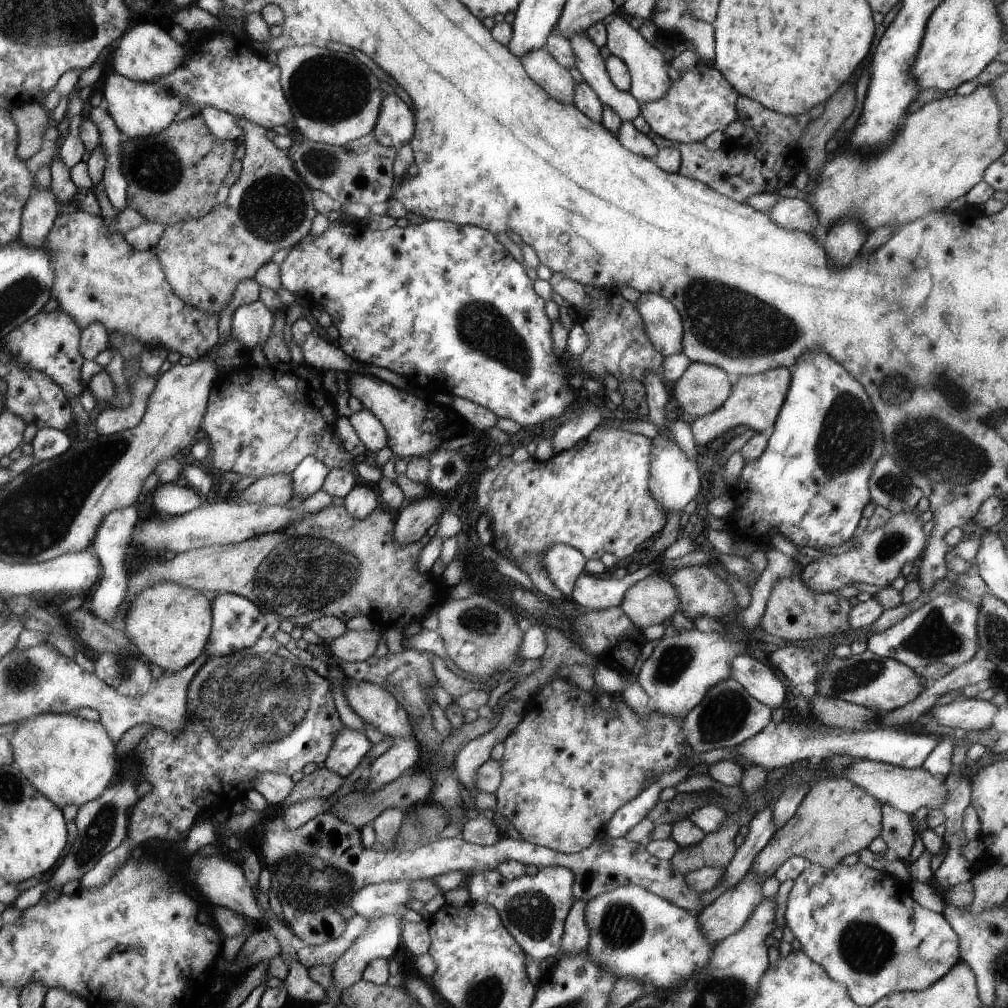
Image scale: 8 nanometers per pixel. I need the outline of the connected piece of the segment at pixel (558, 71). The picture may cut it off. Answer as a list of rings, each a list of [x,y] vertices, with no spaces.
[[[546,48],[531,50],[521,61],[529,77],[543,87],[552,98],[561,103],[575,104],[576,82],[572,74]]]

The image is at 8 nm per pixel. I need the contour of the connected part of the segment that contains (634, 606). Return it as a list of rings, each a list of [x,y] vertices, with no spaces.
[[[660,572],[630,585],[620,607],[639,628],[663,624],[681,610],[675,586]]]

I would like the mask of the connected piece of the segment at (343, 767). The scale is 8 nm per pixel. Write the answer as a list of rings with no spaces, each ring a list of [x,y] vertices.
[[[345,726],[338,734],[336,744],[329,750],[324,766],[346,778],[362,762],[372,745],[364,732]]]

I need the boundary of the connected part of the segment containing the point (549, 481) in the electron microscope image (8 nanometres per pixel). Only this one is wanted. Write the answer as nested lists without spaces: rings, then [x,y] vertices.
[[[598,426],[572,448],[556,453],[545,461],[530,457],[514,464],[510,456],[501,457],[498,466],[494,470],[488,468],[476,486],[477,511],[481,516],[487,512],[492,518],[492,547],[512,560],[522,572],[526,572],[532,584],[547,599],[556,602],[556,599],[563,596],[563,592],[548,578],[541,563],[542,555],[549,546],[556,543],[573,546],[587,561],[600,559],[606,552],[620,560],[632,554],[640,542],[665,528],[668,518],[649,489],[652,478],[651,454],[650,438],[646,435],[608,428],[602,430]]]

